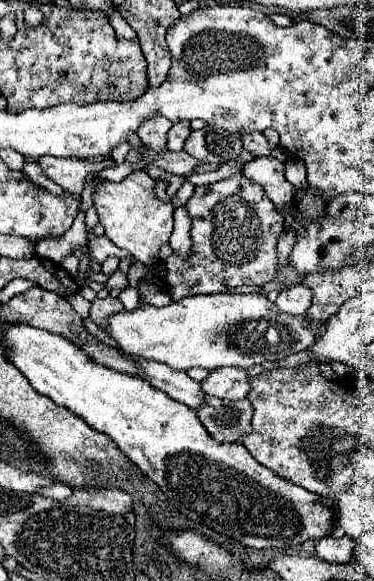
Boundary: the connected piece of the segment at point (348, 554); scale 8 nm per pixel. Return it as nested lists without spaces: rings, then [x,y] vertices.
[[[323,536],[315,544],[315,552],[317,552],[319,558],[323,558],[327,562],[337,562],[337,564],[351,562],[353,550],[355,550],[355,542],[349,536],[341,536],[341,538]]]

